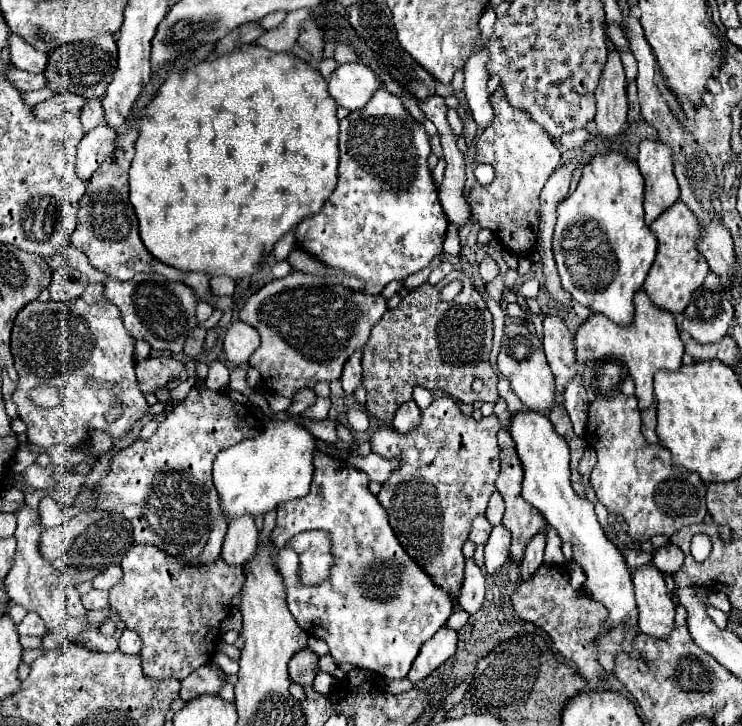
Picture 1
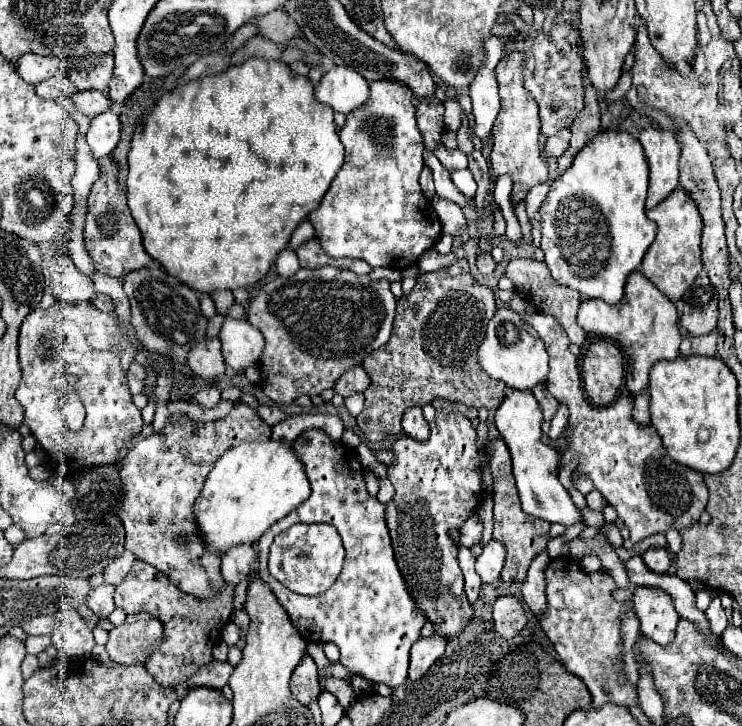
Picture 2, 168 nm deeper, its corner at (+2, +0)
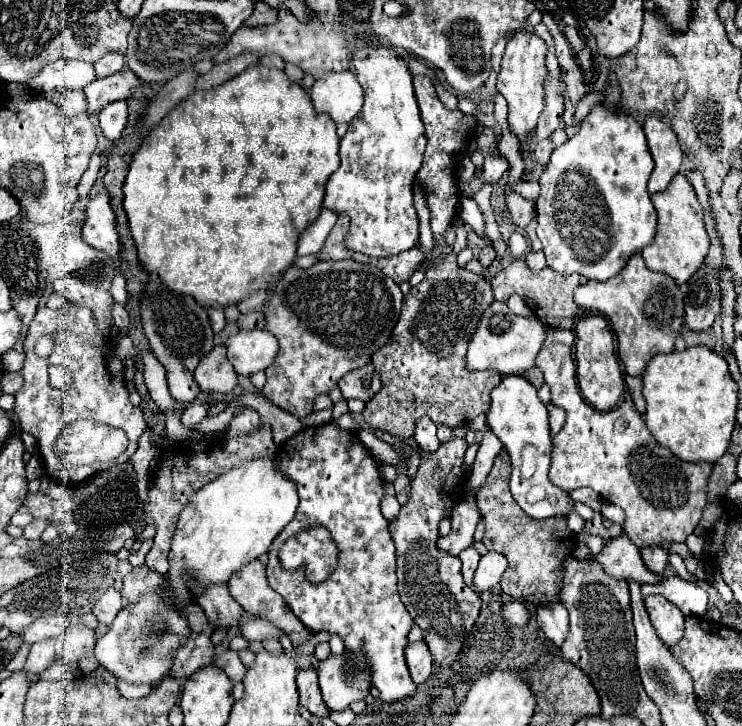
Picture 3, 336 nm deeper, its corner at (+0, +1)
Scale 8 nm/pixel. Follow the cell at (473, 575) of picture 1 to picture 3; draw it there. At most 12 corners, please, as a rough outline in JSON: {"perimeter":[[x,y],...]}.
{"perimeter":[[474,545],[458,557],[462,561],[464,581],[470,587],[480,555]]}

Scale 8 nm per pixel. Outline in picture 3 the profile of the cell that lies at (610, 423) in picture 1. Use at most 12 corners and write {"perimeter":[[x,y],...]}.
{"perimeter":[[572,347],[536,367],[566,411],[550,481],[592,487],[640,549],[686,541],[714,463],[658,445],[632,401],[580,395]]}

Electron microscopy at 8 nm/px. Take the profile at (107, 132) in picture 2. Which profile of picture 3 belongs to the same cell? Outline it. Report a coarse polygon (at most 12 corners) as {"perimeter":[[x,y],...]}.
{"perimeter":[[114,101],[100,111],[100,127],[110,141],[128,123],[128,103]]}

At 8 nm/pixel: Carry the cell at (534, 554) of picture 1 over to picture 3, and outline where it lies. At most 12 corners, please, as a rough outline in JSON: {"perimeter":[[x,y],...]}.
{"perimeter":[[560,603],[538,607],[538,625],[556,647],[568,635]]}

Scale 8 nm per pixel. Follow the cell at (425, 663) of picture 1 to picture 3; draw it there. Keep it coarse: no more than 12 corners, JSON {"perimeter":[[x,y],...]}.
{"perimeter":[[418,641],[406,647],[404,657],[416,685],[430,677],[432,657]]}

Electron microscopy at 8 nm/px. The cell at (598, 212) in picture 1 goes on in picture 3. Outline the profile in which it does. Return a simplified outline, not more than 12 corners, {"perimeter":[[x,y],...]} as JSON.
{"perimeter":[[596,105],[540,177],[556,273],[608,281],[650,245],[642,125]]}

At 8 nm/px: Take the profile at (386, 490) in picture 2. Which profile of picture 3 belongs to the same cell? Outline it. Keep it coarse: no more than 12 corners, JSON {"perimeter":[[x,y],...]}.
{"perimeter":[[396,497],[382,499],[382,515],[386,521],[398,515],[400,503]]}

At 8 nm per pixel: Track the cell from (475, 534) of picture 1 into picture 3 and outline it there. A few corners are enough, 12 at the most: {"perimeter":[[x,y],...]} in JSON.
{"perimeter":[[474,495],[452,509],[450,535],[438,537],[442,553],[458,555],[472,545],[480,521]]}

